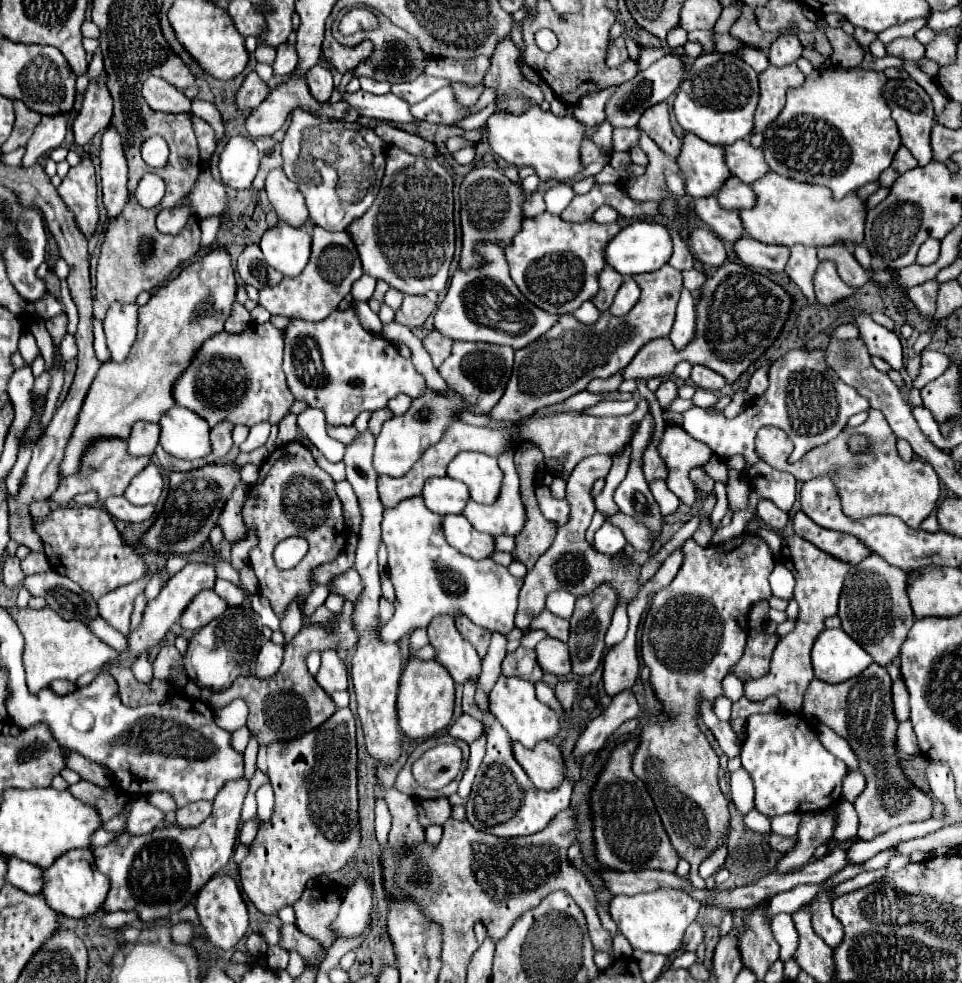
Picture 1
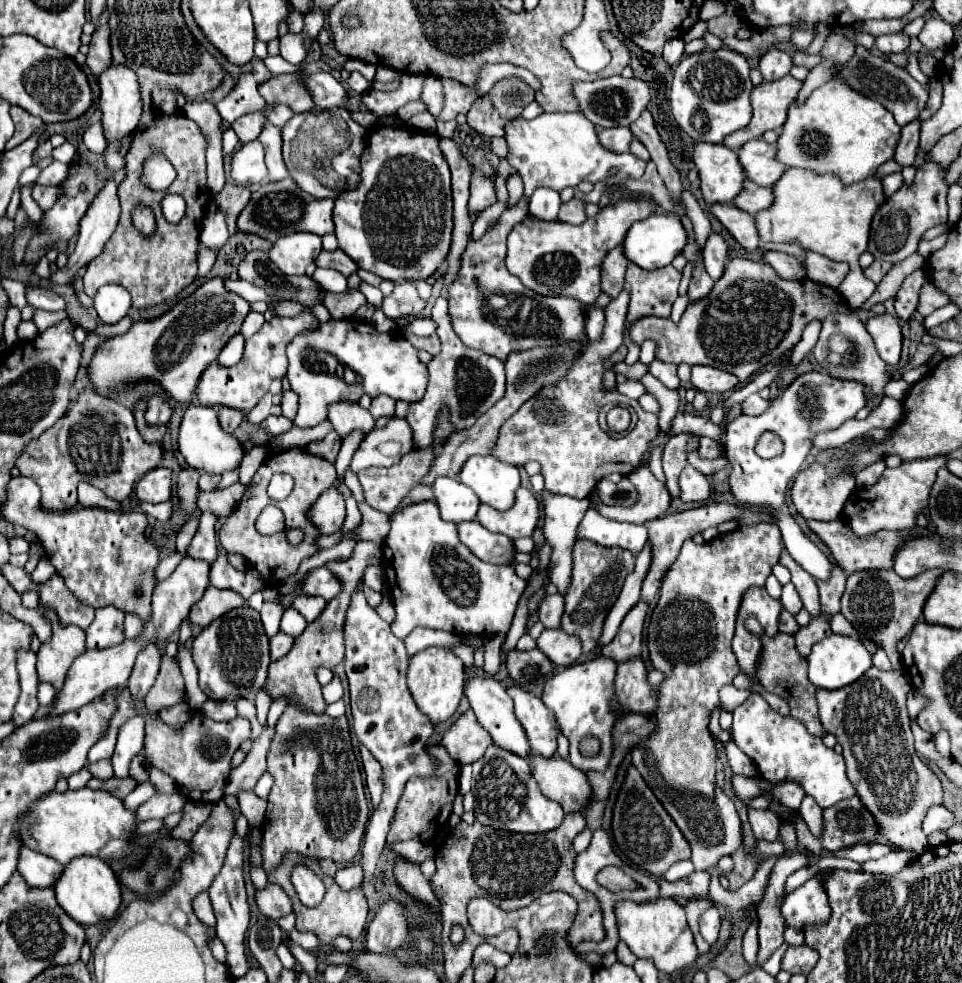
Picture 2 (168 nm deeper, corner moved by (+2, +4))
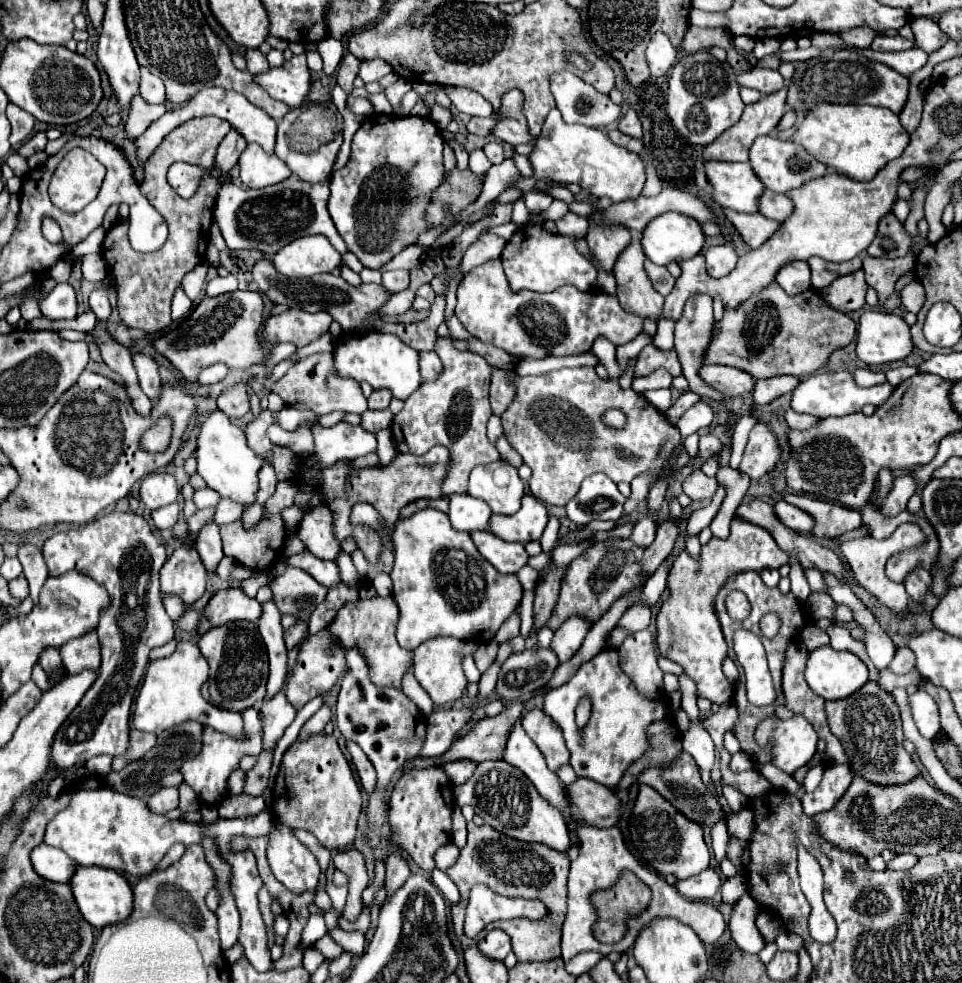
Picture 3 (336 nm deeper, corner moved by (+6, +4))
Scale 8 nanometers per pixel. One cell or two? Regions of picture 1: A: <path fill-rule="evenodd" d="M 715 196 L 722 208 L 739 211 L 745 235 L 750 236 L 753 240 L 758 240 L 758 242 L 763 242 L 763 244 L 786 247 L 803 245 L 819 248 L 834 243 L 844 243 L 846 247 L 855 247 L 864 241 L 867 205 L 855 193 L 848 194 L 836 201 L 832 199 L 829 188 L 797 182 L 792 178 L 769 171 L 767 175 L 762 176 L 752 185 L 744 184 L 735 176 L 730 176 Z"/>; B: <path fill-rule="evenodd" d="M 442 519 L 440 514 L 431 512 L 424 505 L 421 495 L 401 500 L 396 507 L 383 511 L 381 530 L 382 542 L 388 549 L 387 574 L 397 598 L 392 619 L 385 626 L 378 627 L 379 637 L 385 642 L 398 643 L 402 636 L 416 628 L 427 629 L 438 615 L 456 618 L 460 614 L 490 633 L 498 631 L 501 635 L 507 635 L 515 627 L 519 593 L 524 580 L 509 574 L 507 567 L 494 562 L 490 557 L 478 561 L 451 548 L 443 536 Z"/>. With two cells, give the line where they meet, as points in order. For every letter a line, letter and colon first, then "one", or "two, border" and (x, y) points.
A: two, border (751, 185), (750, 187), (754, 192), (754, 203), (750, 207), (738, 210)
B: one

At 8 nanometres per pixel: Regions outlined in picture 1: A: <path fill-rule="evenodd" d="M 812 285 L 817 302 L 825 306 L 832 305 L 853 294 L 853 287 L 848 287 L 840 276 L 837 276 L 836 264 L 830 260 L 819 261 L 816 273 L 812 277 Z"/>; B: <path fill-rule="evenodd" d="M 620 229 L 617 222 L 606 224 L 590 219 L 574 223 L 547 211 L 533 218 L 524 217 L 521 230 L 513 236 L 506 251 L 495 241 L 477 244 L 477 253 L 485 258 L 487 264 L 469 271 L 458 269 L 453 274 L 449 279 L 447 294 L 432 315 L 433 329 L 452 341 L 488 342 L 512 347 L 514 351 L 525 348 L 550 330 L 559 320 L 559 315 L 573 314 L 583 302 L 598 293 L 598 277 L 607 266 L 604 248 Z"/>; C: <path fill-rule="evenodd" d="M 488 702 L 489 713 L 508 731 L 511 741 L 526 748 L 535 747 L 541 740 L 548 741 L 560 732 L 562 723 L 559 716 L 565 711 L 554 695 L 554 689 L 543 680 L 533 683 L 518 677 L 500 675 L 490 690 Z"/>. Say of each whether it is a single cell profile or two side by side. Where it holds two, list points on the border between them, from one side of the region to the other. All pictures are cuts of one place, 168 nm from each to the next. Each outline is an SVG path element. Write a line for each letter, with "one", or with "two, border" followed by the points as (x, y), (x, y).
A: one
B: two, border (505, 251), (504, 259), (508, 273), (517, 289), (531, 303), (558, 315)
C: two, border (535, 683), (534, 691), (536, 696), (559, 715)

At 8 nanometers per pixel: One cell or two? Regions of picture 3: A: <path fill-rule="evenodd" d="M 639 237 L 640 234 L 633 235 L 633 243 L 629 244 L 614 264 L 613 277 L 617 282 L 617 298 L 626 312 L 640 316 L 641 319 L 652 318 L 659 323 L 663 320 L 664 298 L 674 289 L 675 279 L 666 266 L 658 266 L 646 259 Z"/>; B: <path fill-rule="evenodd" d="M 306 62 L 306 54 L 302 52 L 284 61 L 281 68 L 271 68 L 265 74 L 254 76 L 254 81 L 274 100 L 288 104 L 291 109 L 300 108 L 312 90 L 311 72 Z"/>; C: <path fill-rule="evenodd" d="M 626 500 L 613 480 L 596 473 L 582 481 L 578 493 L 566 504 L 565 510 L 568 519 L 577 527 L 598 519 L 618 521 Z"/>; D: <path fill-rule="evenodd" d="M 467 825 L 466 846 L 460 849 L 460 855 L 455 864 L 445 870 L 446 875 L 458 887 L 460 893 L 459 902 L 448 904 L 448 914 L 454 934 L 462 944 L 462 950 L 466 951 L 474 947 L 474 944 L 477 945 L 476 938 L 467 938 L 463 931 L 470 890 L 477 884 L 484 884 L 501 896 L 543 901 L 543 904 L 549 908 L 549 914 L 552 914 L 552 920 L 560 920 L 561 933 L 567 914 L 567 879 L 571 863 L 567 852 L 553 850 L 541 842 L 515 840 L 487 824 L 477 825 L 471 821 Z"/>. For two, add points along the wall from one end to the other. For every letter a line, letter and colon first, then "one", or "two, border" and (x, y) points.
A: two, border (647, 259), (643, 263), (647, 278), (653, 288), (664, 297)
B: one
C: one
D: one

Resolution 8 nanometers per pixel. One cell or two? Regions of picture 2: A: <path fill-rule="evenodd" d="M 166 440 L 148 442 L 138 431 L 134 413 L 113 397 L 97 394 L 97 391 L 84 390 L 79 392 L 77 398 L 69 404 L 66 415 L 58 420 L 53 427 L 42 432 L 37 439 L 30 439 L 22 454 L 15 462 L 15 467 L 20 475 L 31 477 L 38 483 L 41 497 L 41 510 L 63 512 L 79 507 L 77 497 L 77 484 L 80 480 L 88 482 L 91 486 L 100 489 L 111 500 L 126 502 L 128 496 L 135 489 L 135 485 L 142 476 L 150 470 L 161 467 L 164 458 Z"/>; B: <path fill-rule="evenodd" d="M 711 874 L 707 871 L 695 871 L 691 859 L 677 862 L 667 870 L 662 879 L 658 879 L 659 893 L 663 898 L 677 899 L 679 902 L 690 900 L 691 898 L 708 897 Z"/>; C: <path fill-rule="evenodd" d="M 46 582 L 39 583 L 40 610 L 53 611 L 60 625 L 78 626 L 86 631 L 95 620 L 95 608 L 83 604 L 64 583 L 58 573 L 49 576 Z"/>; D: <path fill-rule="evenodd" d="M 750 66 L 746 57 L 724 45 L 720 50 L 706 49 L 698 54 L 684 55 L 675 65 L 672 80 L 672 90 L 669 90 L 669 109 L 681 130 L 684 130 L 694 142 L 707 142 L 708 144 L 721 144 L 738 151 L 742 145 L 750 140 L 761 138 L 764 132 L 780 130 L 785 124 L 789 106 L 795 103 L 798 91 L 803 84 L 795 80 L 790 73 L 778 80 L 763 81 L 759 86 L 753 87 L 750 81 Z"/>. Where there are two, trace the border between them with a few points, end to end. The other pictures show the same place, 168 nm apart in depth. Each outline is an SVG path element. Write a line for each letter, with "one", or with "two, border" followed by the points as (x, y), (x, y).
A: one
B: two, border (694, 871), (692, 870), (687, 875), (674, 881), (663, 877)
C: one
D: two, border (753, 87), (749, 96), (752, 108), (749, 121), (745, 126), (732, 131), (723, 142)

